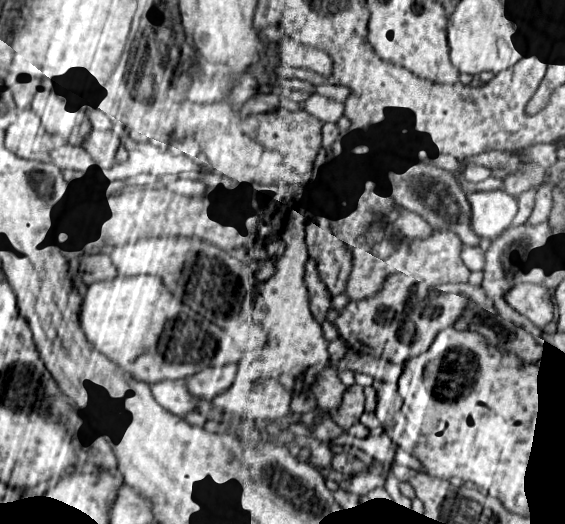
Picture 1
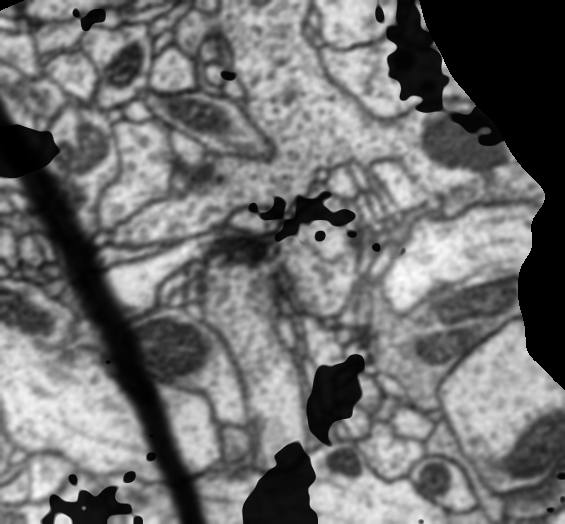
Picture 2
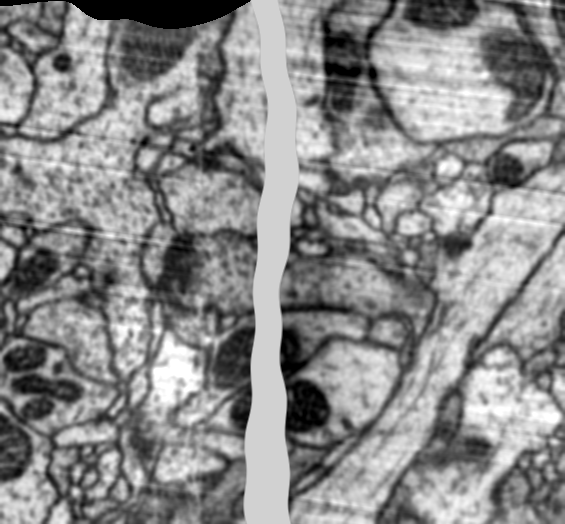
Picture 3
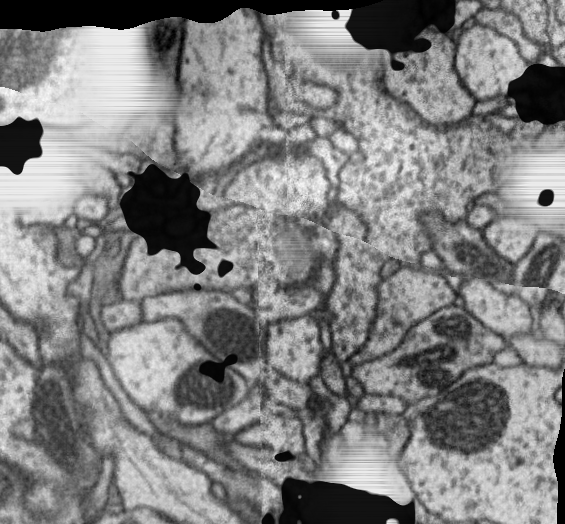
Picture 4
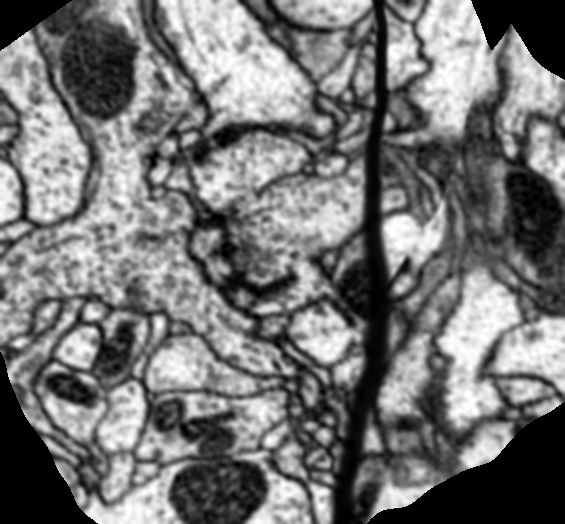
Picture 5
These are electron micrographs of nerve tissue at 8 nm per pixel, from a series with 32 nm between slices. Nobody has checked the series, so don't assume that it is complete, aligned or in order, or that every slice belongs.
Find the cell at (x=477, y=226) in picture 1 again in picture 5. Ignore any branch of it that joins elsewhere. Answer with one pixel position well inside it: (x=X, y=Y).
(x=79, y=347)

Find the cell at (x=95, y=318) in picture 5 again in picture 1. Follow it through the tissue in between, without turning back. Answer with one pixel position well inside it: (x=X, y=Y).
(x=473, y=173)

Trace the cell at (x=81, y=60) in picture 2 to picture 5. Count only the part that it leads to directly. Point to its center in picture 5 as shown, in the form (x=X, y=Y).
(x=120, y=431)

